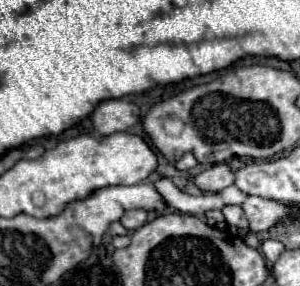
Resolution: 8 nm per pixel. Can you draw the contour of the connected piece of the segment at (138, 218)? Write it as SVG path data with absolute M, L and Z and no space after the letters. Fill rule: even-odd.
M128 210L122 218L120 218L120 224L128 230L136 230L140 226L144 226L148 220L148 212L144 210Z

